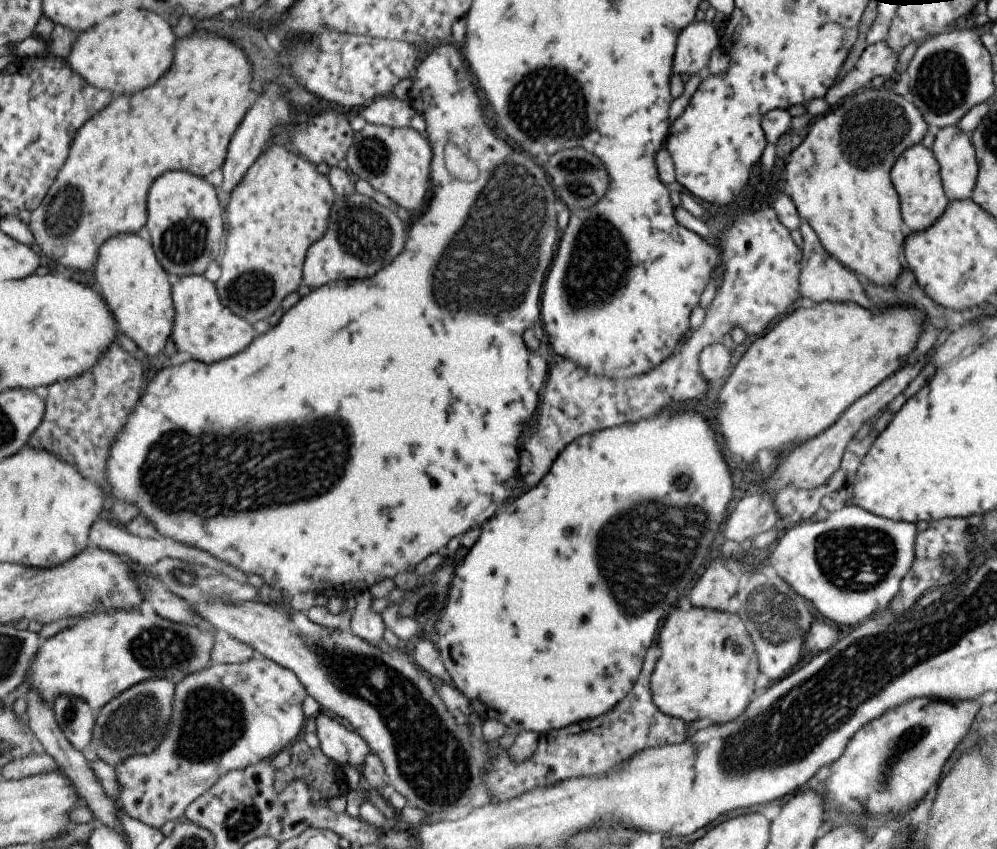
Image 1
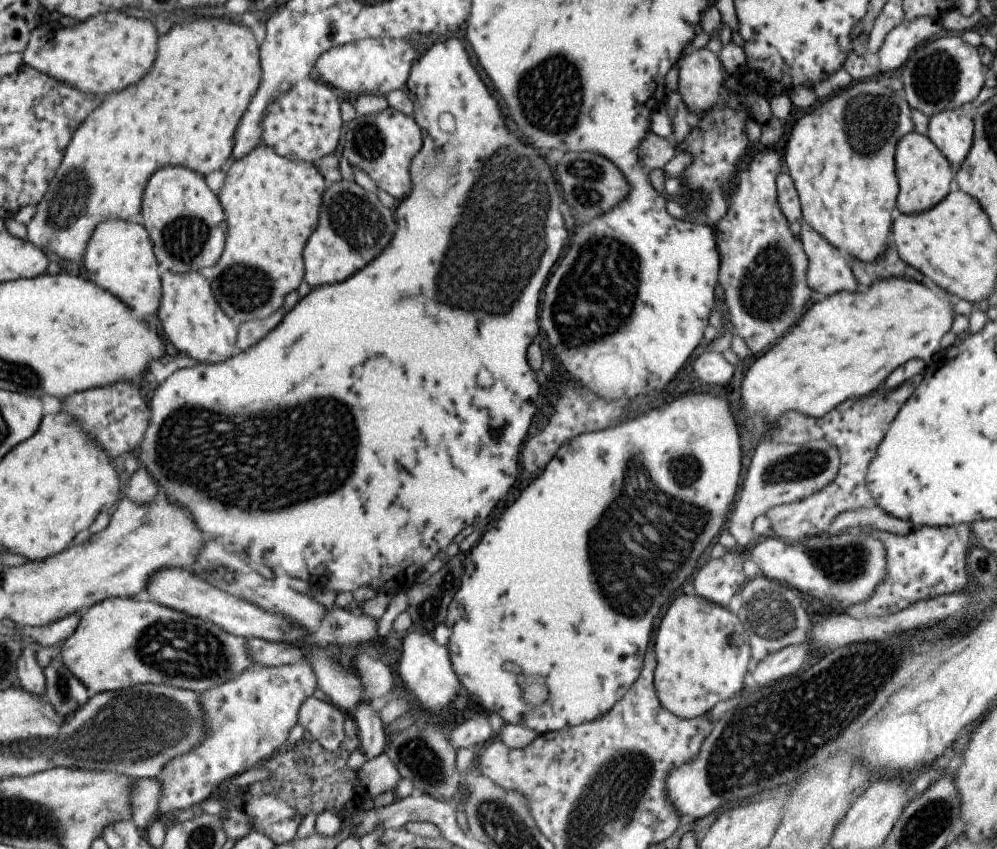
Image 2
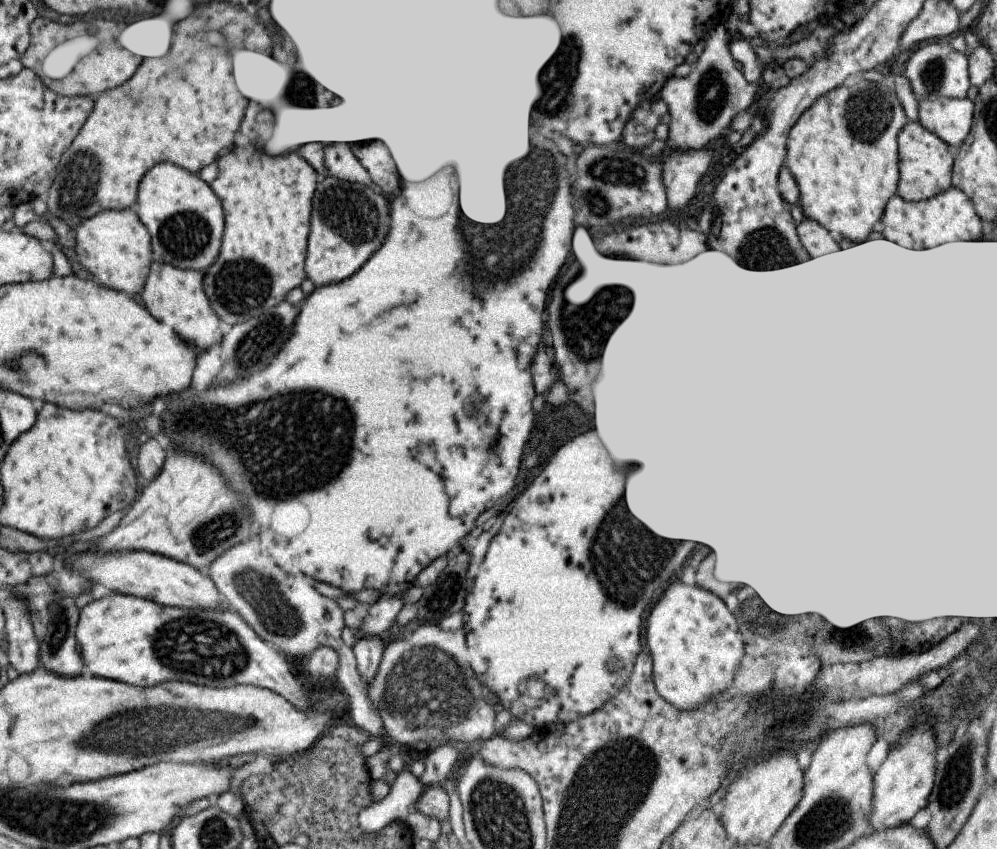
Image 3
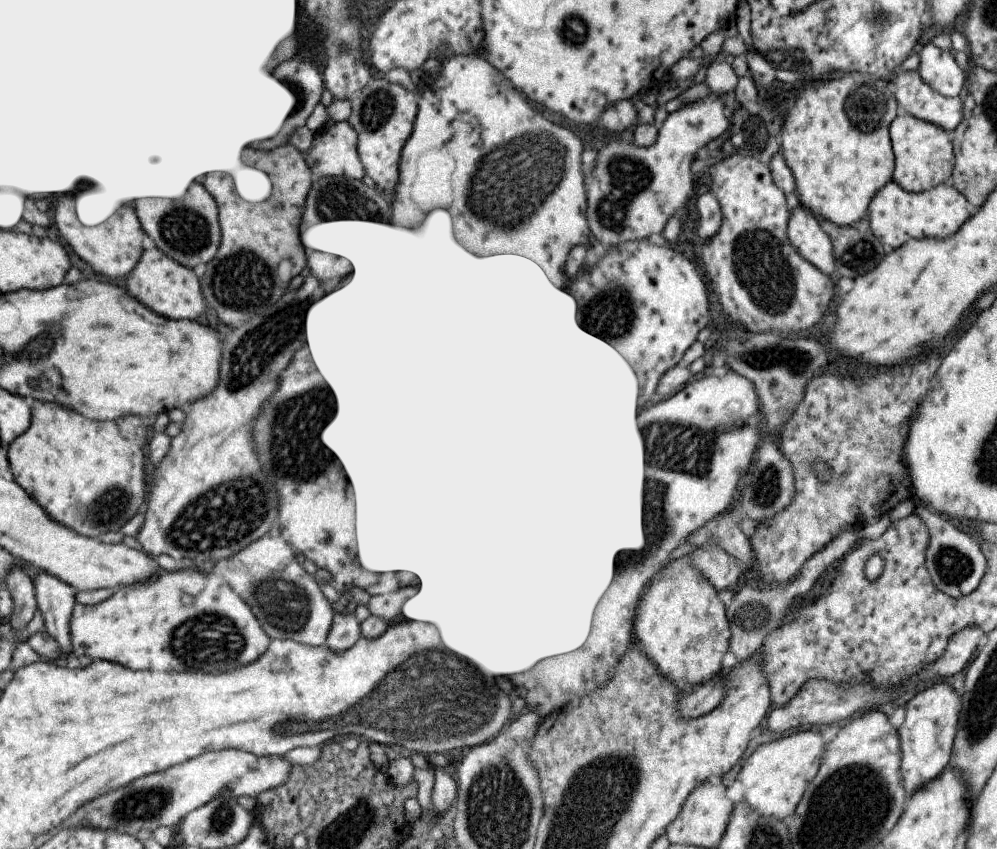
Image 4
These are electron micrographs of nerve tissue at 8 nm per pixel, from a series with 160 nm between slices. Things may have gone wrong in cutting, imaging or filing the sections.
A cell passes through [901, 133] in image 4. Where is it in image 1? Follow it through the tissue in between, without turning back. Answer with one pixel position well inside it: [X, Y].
[916, 174]

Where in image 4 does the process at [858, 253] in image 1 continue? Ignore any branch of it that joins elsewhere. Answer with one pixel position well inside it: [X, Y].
[835, 138]

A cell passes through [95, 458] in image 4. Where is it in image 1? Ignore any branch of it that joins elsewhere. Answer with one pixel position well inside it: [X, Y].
[36, 508]

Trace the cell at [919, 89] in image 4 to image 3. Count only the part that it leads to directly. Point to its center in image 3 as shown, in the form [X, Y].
[949, 119]

